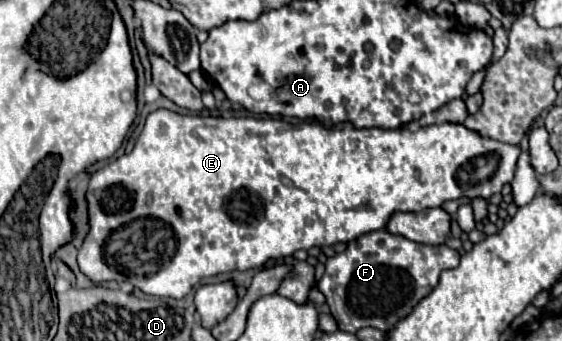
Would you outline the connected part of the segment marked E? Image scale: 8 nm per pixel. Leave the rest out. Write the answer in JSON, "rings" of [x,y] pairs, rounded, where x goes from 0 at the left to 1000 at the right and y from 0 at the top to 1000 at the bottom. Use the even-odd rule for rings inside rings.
{"rings":[[[278,320],[260,343],[256,378],[242,408],[242,425],[231,449],[210,460],[203,478],[174,496],[157,543],[153,595],[157,595],[157,654],[160,677],[149,695],[149,713],[139,736],[139,777],[149,806],[157,806],[167,830],[189,824],[217,824],[231,818],[231,830],[253,848],[263,865],[278,871],[331,871],[352,818],[374,812],[399,795],[434,795],[434,789],[463,789],[477,760],[516,754],[530,730],[577,724],[594,713],[619,713],[648,683],[683,672],[694,630],[705,619],[751,619],[758,607],[783,607],[801,584],[872,584],[879,566],[890,566],[900,537],[911,531],[918,501],[918,472],[925,460],[925,425],[890,419],[883,408],[861,402],[851,384],[829,378],[822,361],[772,361],[762,372],[744,372],[733,384],[726,367],[708,378],[633,378],[626,361],[598,361],[591,372],[577,372],[569,355],[537,355],[527,367],[509,367],[505,349],[456,349],[456,343],[359,343],[359,337],[317,337],[302,320]]]}

